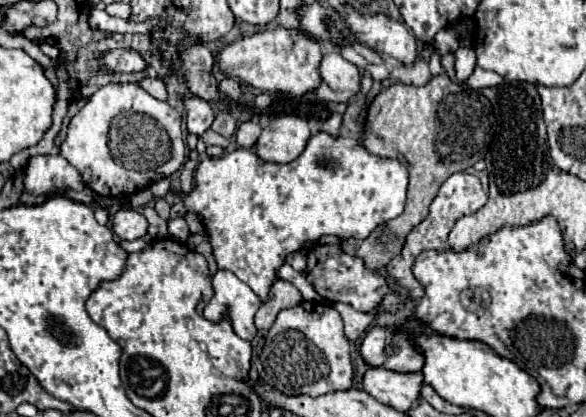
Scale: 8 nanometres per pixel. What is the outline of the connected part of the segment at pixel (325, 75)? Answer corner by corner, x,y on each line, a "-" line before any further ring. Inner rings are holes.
338,52
326,54
318,66
320,86
314,90
320,100
326,102
348,102
360,86
358,68
342,58

